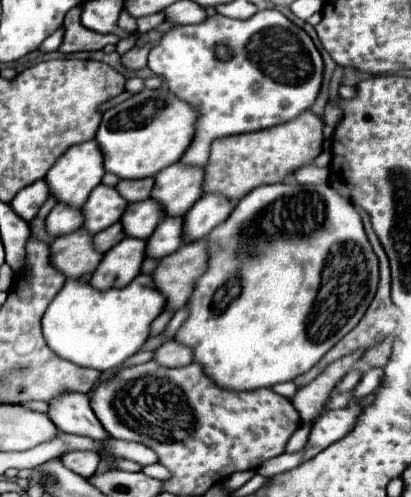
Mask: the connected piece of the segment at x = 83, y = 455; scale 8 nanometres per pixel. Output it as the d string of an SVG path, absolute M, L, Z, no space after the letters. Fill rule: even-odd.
M71 451L61 457L61 463L81 477L91 477L97 471L99 455L93 451Z

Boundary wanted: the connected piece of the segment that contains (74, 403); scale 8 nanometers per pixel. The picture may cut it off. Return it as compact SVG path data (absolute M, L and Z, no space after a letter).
M61 393L53 397L49 403L49 419L55 423L59 431L87 435L97 441L105 441L109 435L97 421L95 413L89 407L89 397L85 393Z

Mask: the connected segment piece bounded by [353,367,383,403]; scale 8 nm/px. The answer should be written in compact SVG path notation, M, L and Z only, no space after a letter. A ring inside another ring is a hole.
M373 367L373 369L369 369L365 375L363 375L363 379L359 381L359 385L355 387L355 403L359 401L359 399L363 399L365 395L369 395L369 393L373 393L379 385L381 385L381 379L383 379L383 367Z

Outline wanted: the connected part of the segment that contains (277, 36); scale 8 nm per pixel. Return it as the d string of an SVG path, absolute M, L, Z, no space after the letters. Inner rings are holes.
M277 9L257 11L253 17L245 21L223 17L223 15L211 15L201 25L183 25L183 27L171 29L165 35L165 39L161 39L161 43L153 47L153 51L149 53L147 65L155 75L165 79L167 87L173 89L173 93L179 99L187 101L199 113L193 141L181 157L181 163L189 167L205 165L205 161L209 159L209 145L213 139L235 135L235 133L251 133L251 131L269 129L269 127L287 123L299 117L301 113L309 111L319 97L323 71L325 71L323 57L319 49L315 47L313 39ZM217 43L229 43L235 57L227 63L215 59L213 49Z

